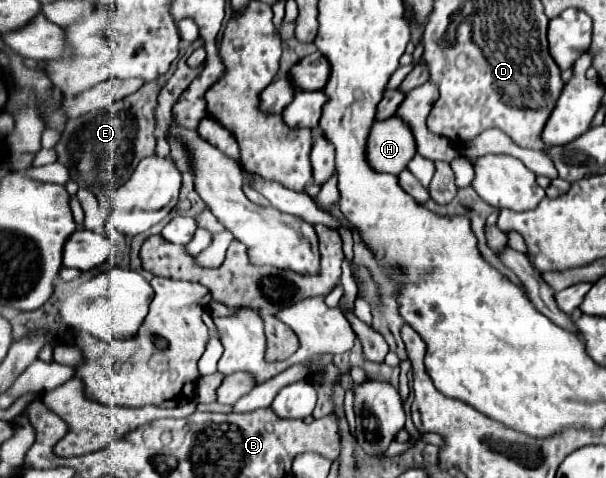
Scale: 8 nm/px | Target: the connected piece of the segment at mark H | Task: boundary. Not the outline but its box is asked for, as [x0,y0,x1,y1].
[367,114,417,174]

